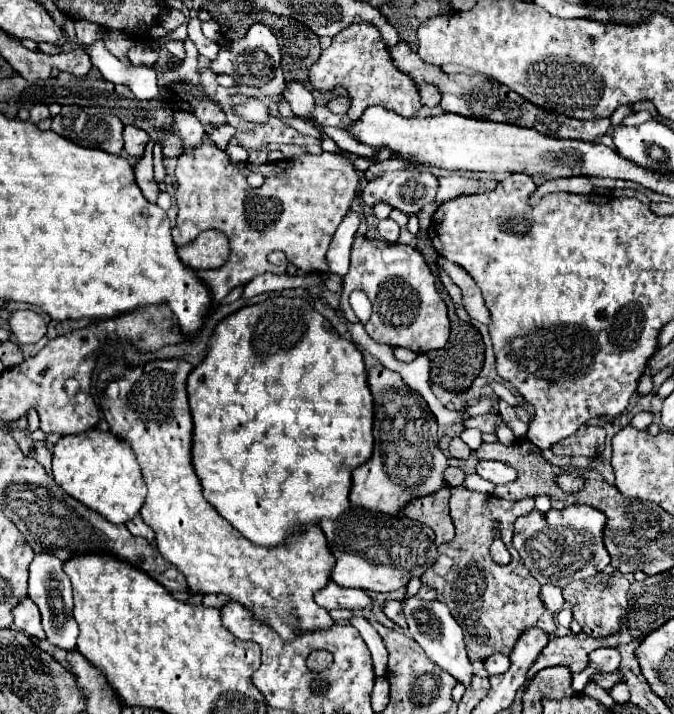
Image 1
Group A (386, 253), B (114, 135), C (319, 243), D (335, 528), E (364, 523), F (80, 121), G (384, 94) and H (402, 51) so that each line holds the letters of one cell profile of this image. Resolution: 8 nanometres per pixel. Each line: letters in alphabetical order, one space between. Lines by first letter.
A
B F
C
D E
G
H

